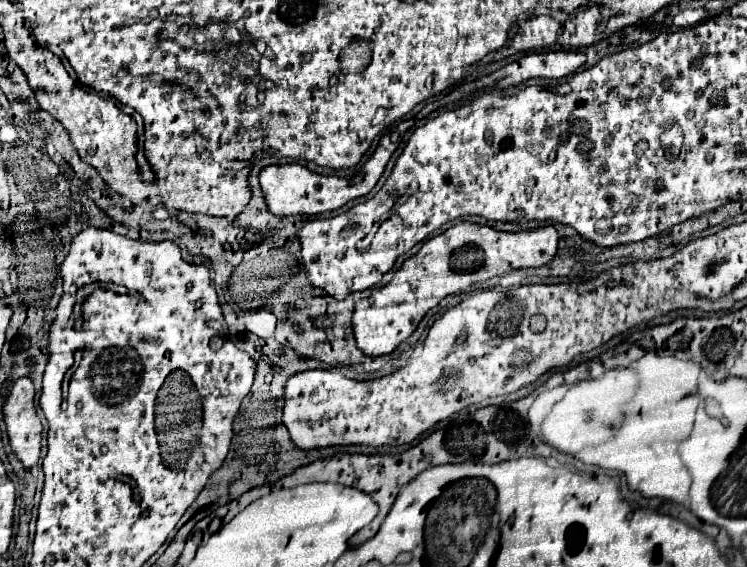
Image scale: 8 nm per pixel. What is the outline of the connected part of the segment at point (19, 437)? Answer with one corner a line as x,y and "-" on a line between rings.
18,378
4,404
4,422
10,444
18,460
26,468
36,468
40,460
42,422
34,410
34,384
28,378

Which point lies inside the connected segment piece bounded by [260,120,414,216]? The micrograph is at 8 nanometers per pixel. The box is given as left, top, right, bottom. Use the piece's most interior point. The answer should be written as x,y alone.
290,189

